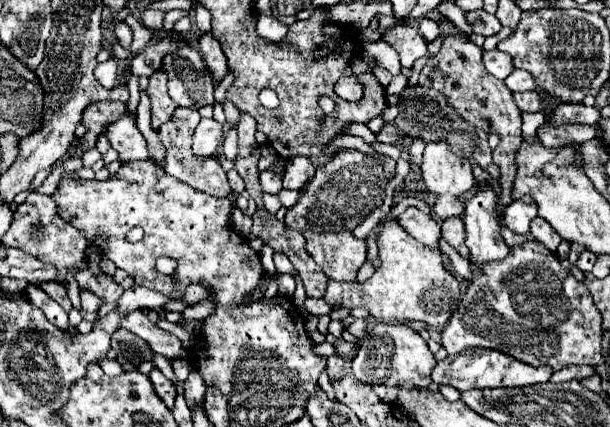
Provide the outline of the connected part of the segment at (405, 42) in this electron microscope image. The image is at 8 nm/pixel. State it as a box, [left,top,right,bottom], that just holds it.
[382,23,428,69]

